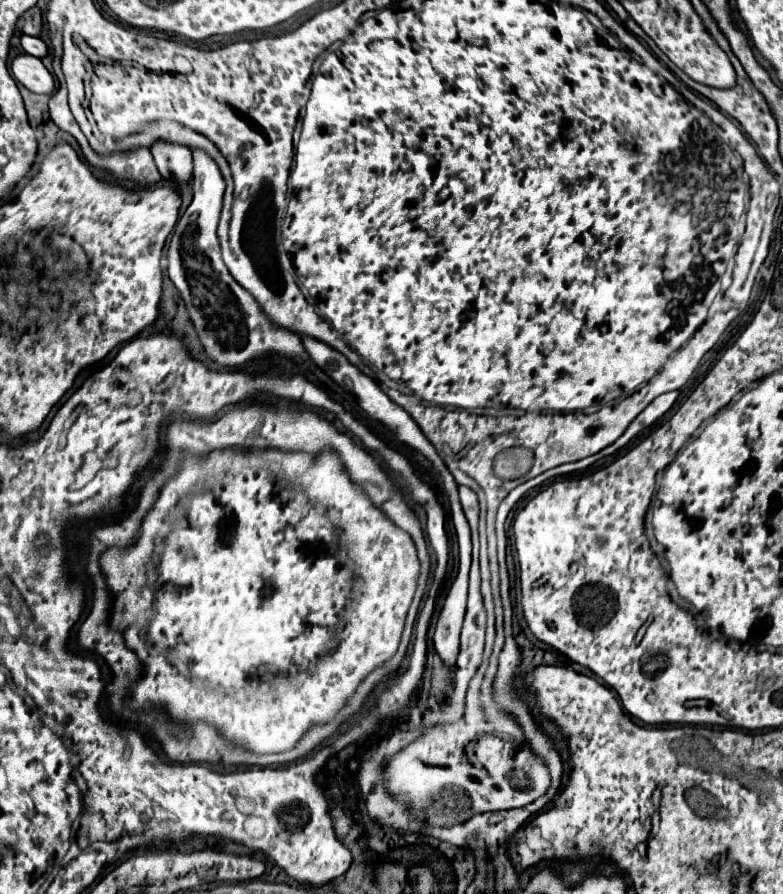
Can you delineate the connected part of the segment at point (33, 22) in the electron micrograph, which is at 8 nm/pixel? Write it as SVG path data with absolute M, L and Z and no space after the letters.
M31 7L31 9L25 13L23 33L25 33L25 35L33 35L33 37L39 37L39 35L41 35L41 29L43 29L41 9L39 9L39 7Z

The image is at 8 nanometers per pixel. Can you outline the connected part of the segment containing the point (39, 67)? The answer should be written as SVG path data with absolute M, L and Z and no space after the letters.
M17 55L11 63L13 77L23 83L29 91L39 93L39 95L51 95L55 89L53 75L45 69L41 59L31 57L31 55Z

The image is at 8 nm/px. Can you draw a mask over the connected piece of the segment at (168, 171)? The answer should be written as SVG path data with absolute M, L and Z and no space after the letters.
M159 141L151 147L151 153L153 153L157 169L165 181L185 185L193 179L193 161L191 161L193 157L187 147Z

